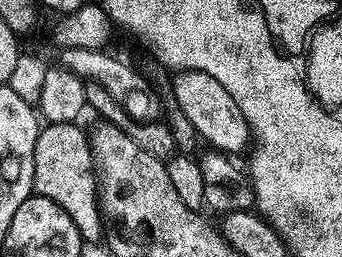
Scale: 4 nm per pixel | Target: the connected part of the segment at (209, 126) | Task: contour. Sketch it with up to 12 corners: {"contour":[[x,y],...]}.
{"contour":[[207,72],[172,75],[172,101],[202,143],[230,156],[251,142],[235,96]]}

